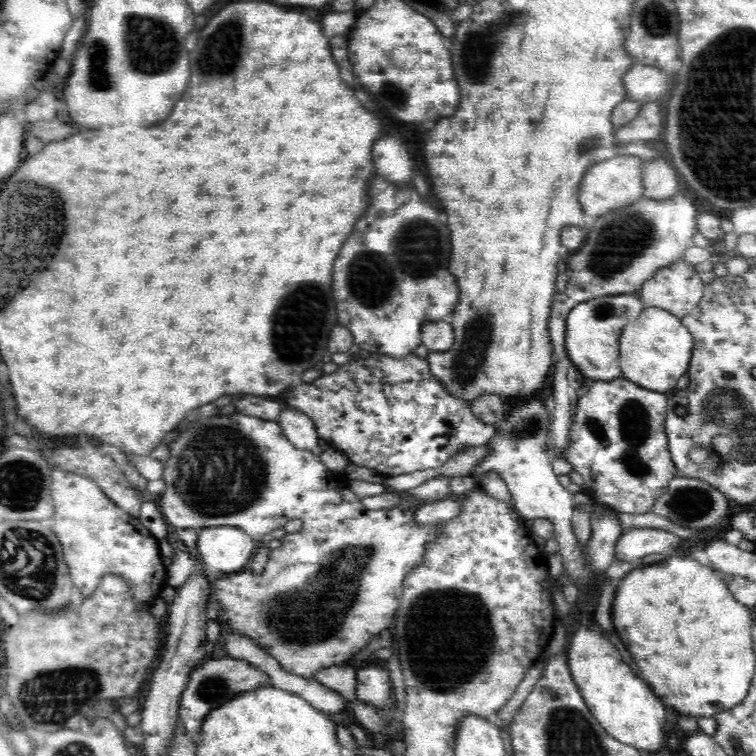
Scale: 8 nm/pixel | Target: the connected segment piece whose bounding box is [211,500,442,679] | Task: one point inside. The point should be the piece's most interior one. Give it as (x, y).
(339, 577)

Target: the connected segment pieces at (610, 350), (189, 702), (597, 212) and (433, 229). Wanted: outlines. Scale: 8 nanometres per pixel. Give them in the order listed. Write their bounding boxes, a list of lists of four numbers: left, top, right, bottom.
[[565,295,645,394],[177,657,270,735],[578,155,644,220],[332,178,458,358]]

